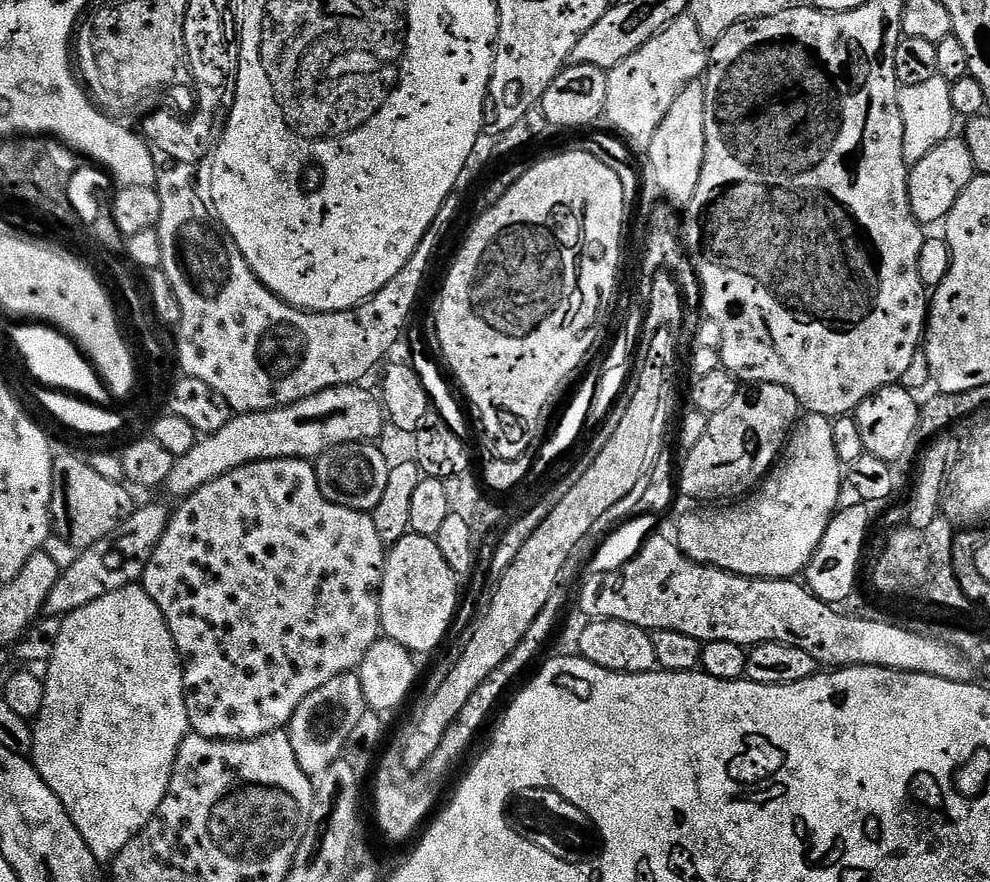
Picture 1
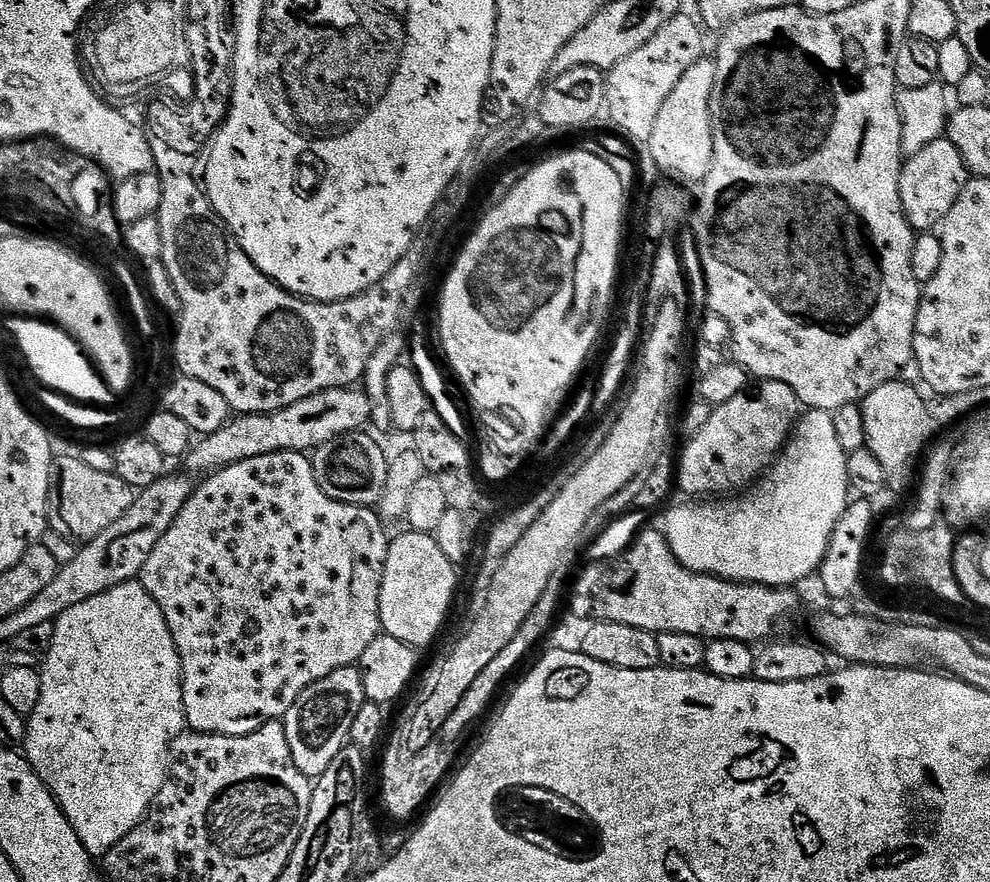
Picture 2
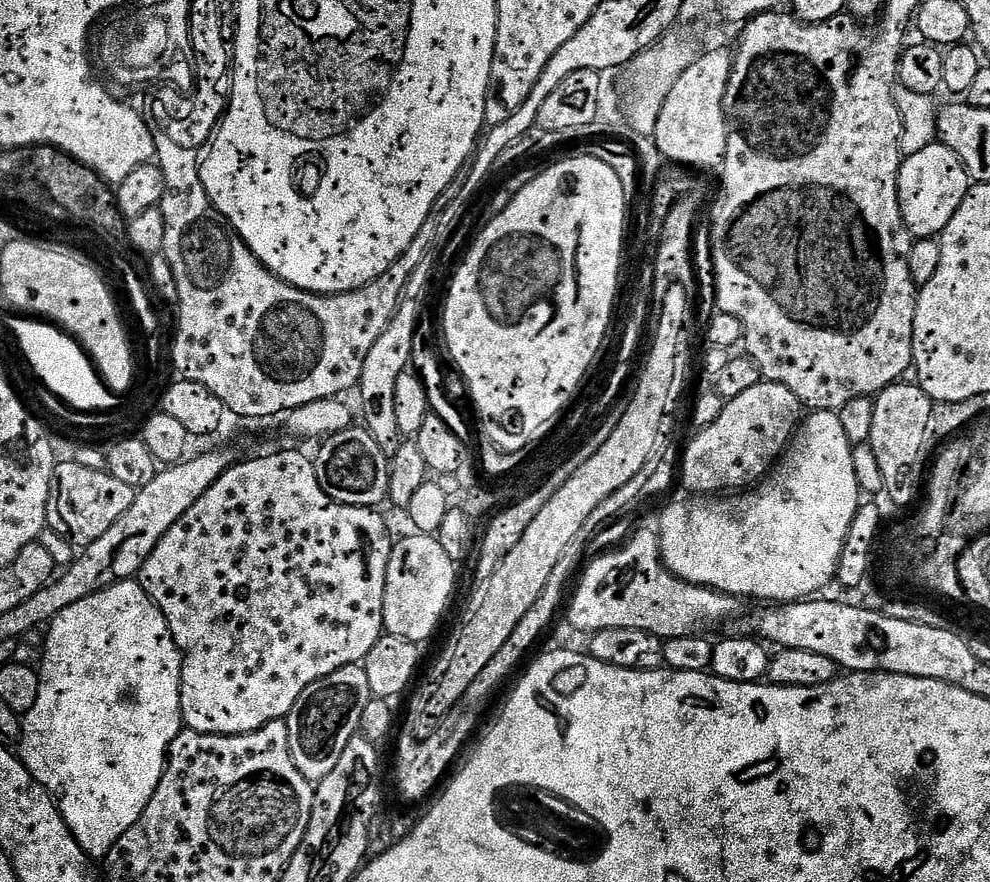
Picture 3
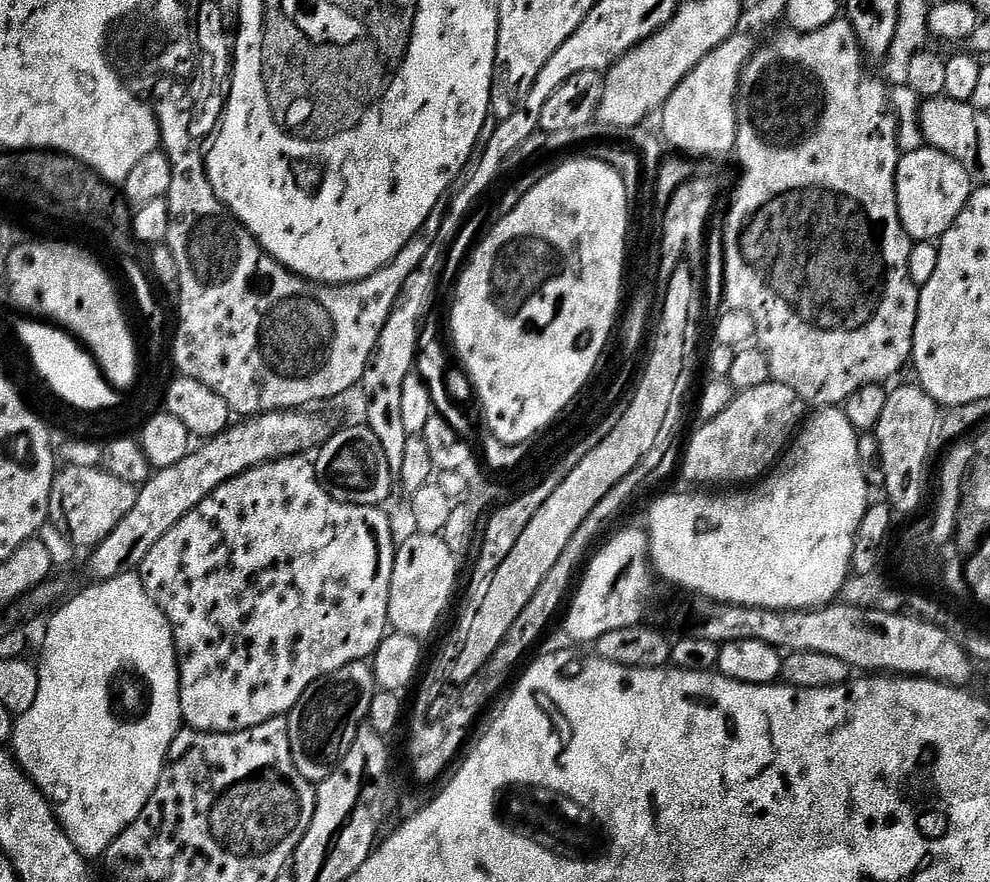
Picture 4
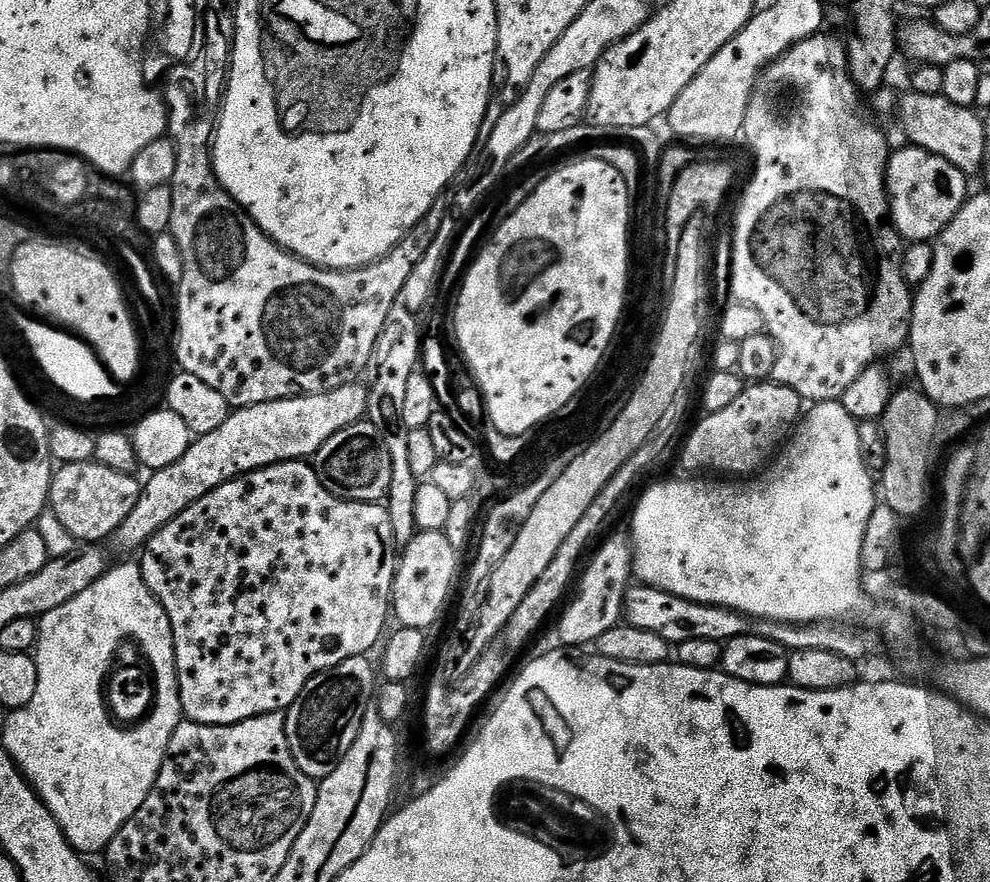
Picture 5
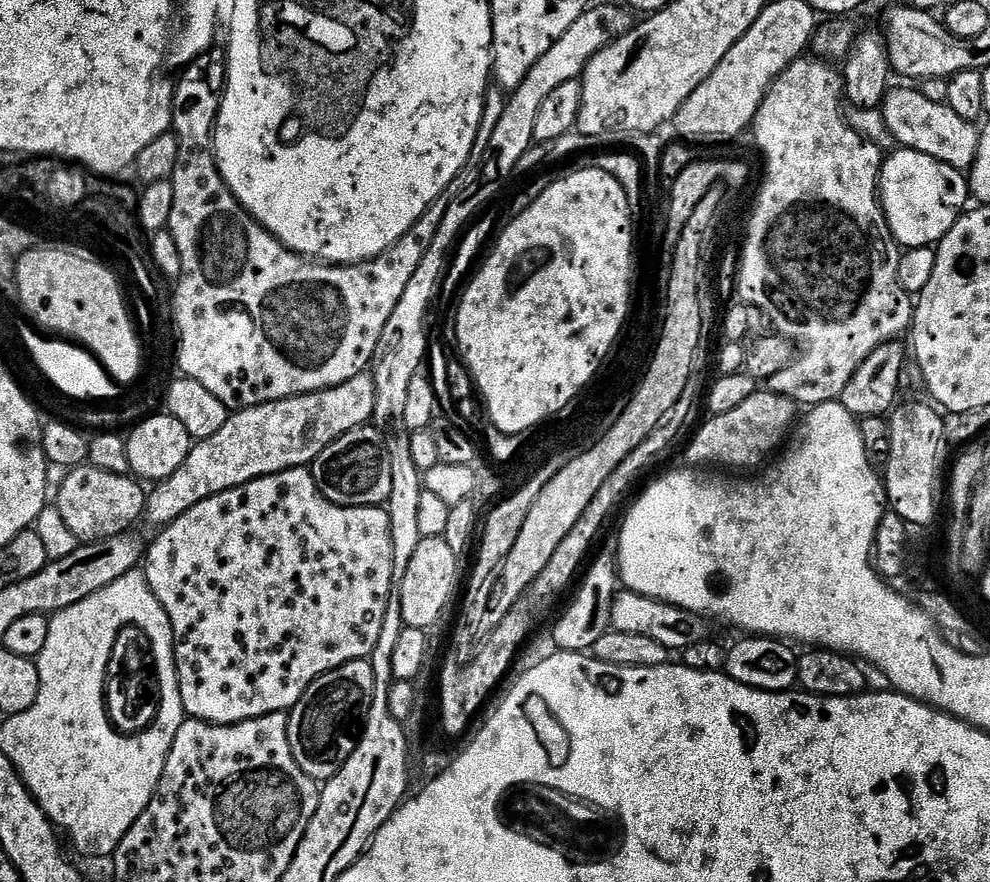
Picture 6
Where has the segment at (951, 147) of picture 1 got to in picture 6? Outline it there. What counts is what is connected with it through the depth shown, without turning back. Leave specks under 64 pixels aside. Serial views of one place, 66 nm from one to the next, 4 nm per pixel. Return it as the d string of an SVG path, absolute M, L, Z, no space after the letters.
M903 146L897 147L895 150L897 152L892 152L889 156L887 153L886 159L881 163L878 185L880 202L884 206L884 216L888 220L892 236L896 239L896 243L905 249L917 248L926 244L939 245L940 239L952 229L954 222L960 219L965 211L964 203L970 200L968 177L954 166L950 166L930 154L922 154L918 150Z

